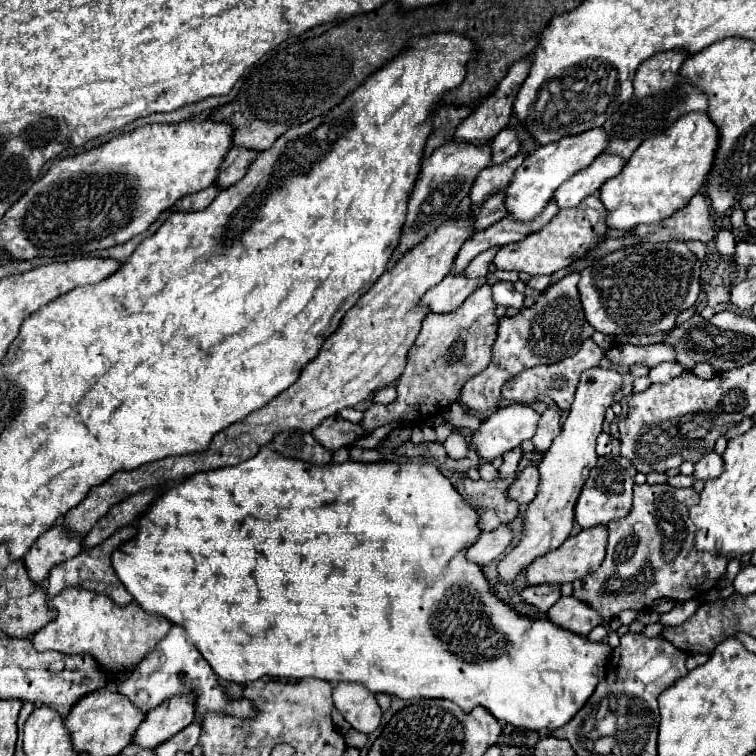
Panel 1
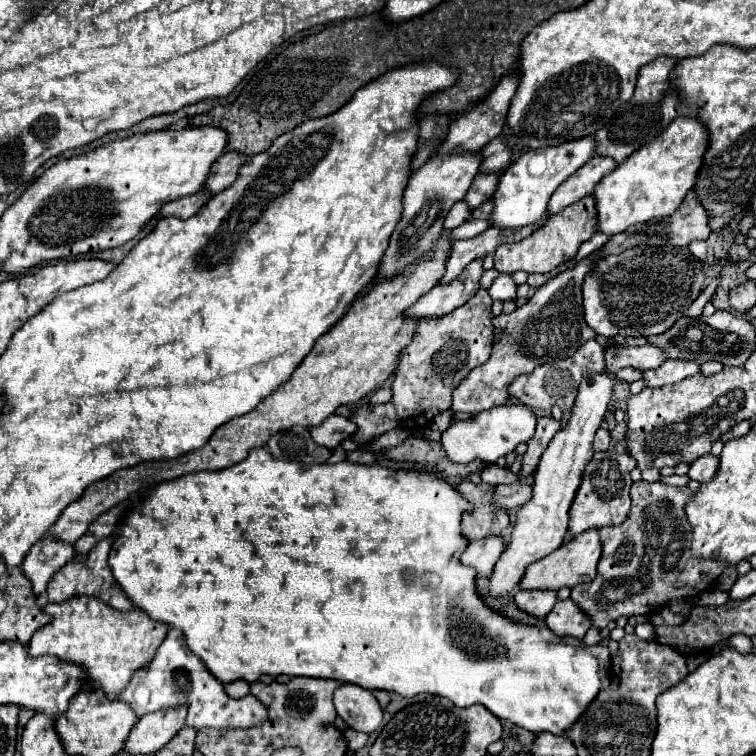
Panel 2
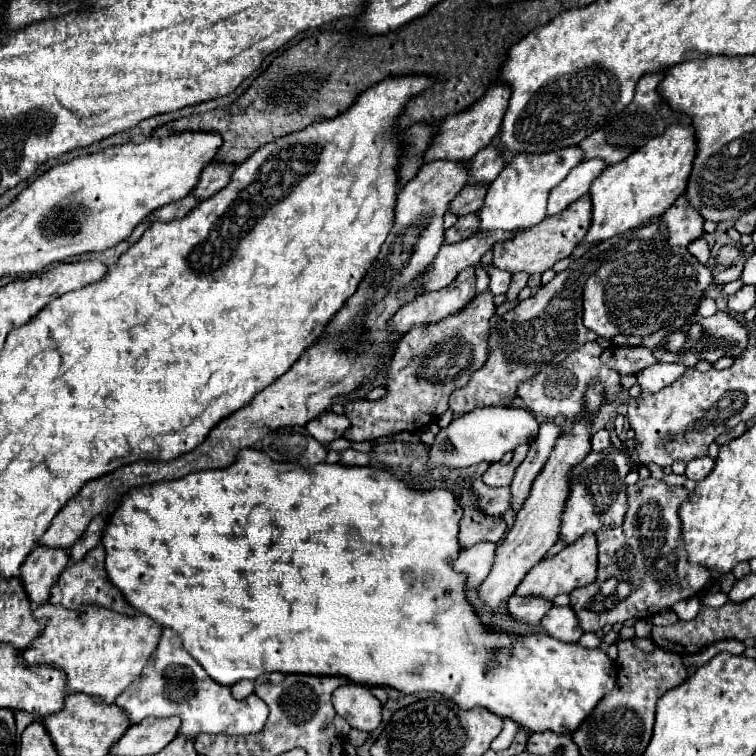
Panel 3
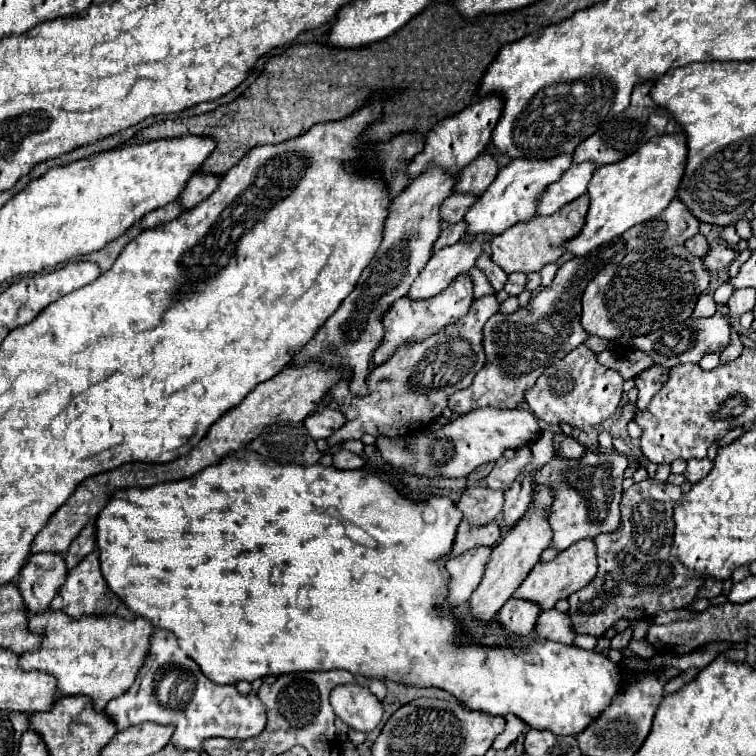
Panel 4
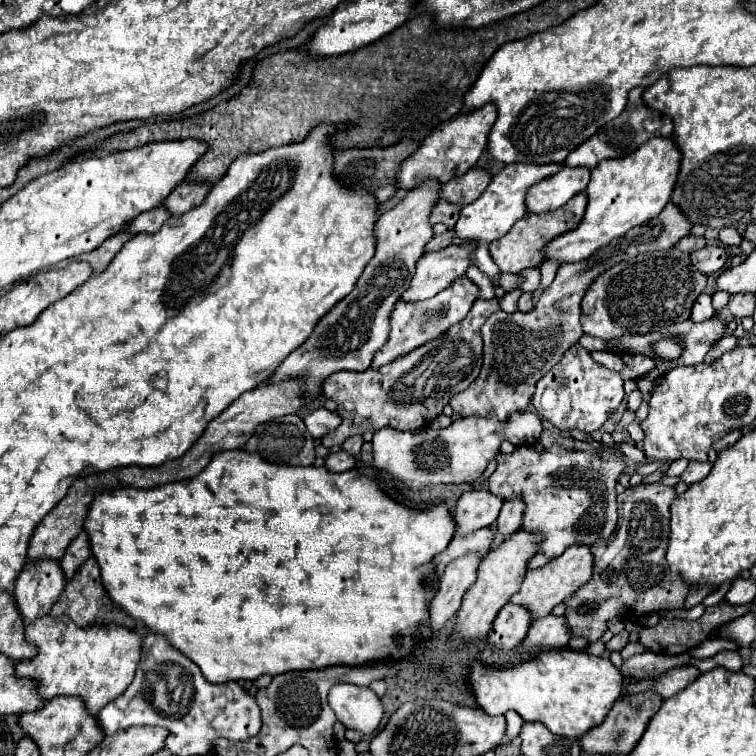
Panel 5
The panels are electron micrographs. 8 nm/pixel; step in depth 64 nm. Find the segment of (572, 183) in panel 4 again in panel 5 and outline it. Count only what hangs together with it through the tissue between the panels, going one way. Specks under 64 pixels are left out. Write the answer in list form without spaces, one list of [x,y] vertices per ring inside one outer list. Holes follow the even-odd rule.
[[[562,168],[552,178],[538,182],[526,196],[526,206],[534,214],[552,212],[564,206],[572,196],[586,190],[590,180],[588,168]]]

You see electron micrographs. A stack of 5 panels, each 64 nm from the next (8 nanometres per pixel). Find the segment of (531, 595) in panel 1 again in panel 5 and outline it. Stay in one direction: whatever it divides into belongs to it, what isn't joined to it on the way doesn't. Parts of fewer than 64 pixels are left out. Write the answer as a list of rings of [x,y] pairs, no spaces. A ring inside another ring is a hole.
[[[504,604],[494,620],[494,626],[488,634],[488,644],[494,648],[516,648],[522,644],[528,628],[532,624],[532,616],[524,612],[518,604]]]

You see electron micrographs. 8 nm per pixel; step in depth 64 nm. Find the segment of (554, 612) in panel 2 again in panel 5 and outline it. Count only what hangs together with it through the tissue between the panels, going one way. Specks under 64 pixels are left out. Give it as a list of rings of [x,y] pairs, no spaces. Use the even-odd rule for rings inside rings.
[[[548,614],[544,620],[534,620],[526,640],[522,646],[526,650],[542,650],[542,648],[564,648],[568,646],[568,640],[572,634],[568,632],[564,616]]]

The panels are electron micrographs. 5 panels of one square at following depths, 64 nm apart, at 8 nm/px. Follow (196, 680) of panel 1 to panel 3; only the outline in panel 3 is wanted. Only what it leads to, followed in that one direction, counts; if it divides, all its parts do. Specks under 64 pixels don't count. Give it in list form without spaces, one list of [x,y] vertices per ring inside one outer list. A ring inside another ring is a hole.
[[[164,628],[158,648],[154,650],[148,664],[144,666],[142,678],[132,688],[124,690],[118,696],[116,704],[130,716],[130,720],[140,722],[148,716],[166,718],[166,716],[180,714],[182,718],[180,734],[186,734],[190,738],[196,738],[202,732],[210,732],[210,734],[260,732],[268,718],[268,706],[256,694],[250,694],[244,700],[232,698],[230,688],[212,680],[176,638],[180,636],[176,636],[174,630]],[[168,684],[176,684],[176,698],[172,698],[172,692],[168,692]]]

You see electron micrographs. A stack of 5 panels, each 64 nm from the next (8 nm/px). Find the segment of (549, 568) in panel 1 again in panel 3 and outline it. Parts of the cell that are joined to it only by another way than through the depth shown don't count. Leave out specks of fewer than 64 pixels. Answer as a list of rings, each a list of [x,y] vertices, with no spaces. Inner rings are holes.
[[[586,532],[580,540],[576,540],[576,544],[568,544],[558,554],[544,558],[536,566],[532,566],[530,572],[524,576],[524,580],[518,584],[516,594],[518,596],[542,596],[546,600],[554,600],[562,592],[570,594],[574,588],[590,584],[592,580],[596,580],[596,566],[598,566],[596,534]]]

